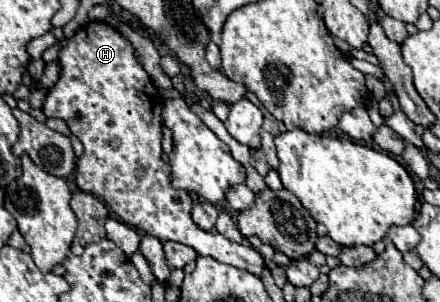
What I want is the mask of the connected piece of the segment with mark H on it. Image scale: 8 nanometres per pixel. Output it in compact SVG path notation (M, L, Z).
M91 20L83 24L75 32L75 36L67 40L65 46L61 46L57 62L61 64L61 74L59 74L59 80L47 92L43 114L47 118L65 120L69 124L71 134L75 134L85 148L85 154L77 160L77 170L75 170L77 186L83 192L89 192L101 198L107 204L107 208L115 212L123 222L143 230L145 234L159 238L161 242L173 240L173 242L187 244L199 256L211 256L219 262L231 264L235 268L241 268L259 276L263 270L263 258L259 256L259 252L253 250L251 246L235 244L227 240L225 236L221 236L219 232L201 230L191 218L193 200L187 194L187 190L175 190L175 186L171 186L171 164L161 158L163 154L163 146L161 146L163 96L157 92L155 82L137 60L135 48L131 46L131 42L123 38L107 22Z

